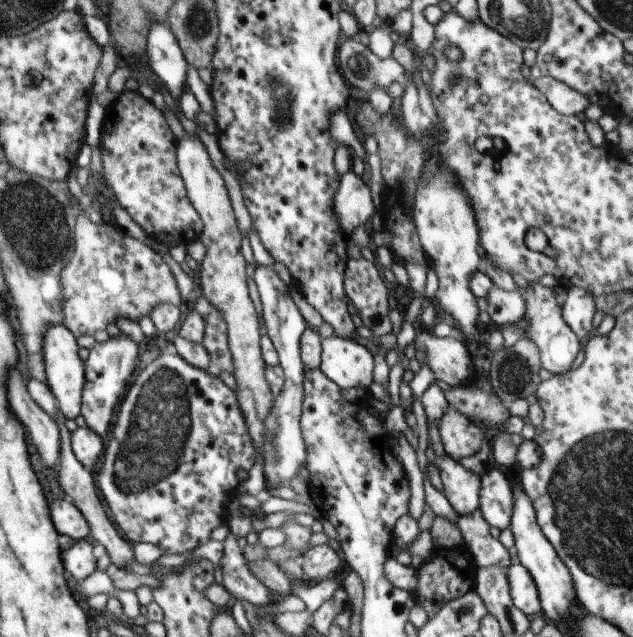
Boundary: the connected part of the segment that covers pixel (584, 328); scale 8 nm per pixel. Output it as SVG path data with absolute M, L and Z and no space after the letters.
M571 287L562 305L565 322L583 342L593 335L591 321L596 312L594 297L587 289Z

